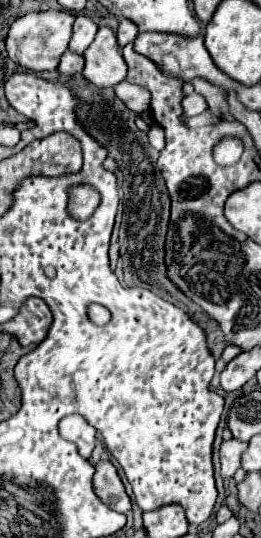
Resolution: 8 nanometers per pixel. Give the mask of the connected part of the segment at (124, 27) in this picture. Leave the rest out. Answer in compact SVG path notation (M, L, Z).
M121 21L119 23L119 29L117 29L117 41L119 41L119 47L125 47L127 43L133 43L135 41L135 37L137 37L137 27L135 27L135 23L131 23L131 21Z

